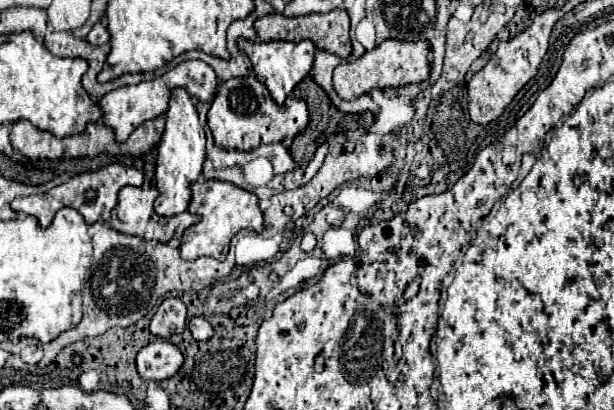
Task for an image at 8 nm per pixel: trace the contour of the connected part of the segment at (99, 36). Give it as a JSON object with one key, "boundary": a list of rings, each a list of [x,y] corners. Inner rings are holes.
{"boundary":[[[103,21],[95,23],[93,29],[91,29],[89,35],[87,35],[87,41],[89,41],[91,45],[105,45],[109,39],[111,39],[111,35],[109,35],[109,31],[107,31],[107,27],[105,27]]]}

